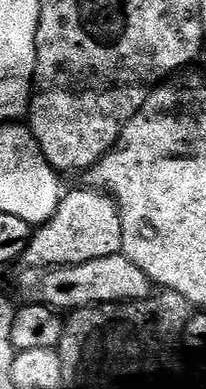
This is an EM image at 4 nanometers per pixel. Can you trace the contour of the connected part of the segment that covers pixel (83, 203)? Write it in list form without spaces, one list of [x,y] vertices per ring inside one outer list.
[[[96,189],[83,190],[72,191],[69,195],[67,192],[61,198],[56,216],[33,230],[32,237],[28,240],[28,248],[22,256],[25,268],[73,267],[123,252],[122,221],[120,211],[116,208],[116,200]]]

